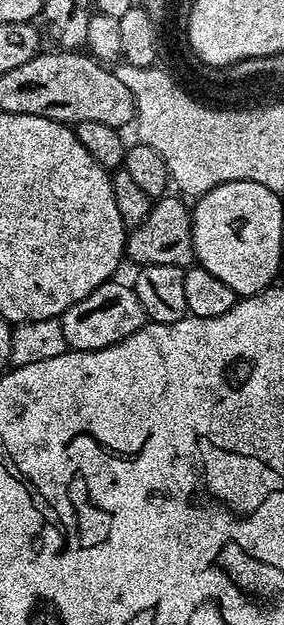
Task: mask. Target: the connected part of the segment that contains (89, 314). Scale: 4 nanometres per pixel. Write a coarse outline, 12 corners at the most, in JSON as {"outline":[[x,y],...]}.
{"outline":[[128,282],[99,285],[59,316],[74,351],[115,345],[147,320]]}

